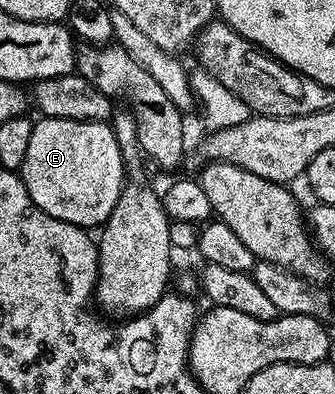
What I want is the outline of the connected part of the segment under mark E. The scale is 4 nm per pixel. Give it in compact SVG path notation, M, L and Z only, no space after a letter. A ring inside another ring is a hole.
M41 117L32 127L30 144L18 177L39 213L81 228L103 227L126 185L124 157L111 127L96 122Z

